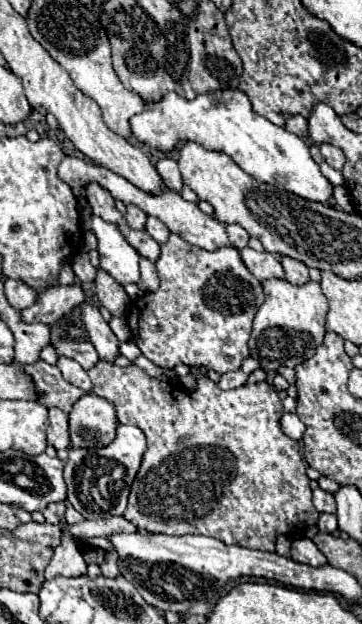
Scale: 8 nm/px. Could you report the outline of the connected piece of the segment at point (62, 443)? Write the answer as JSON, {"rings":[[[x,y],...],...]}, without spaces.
{"rings":[[[48,408],[48,444],[52,444],[56,450],[70,446],[70,434],[68,434],[68,414],[58,408]]]}

